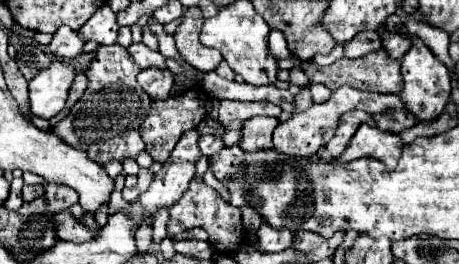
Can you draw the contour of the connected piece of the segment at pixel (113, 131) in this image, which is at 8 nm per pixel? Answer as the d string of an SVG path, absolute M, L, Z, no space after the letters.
M119 43L99 45L91 65L85 75L89 77L89 87L83 97L71 107L69 115L61 119L51 131L71 147L89 151L89 159L99 165L109 161L125 161L135 159L141 151L145 151L145 143L139 135L139 127L149 115L151 99L149 95L137 87L137 73L141 69L131 59L129 51Z

